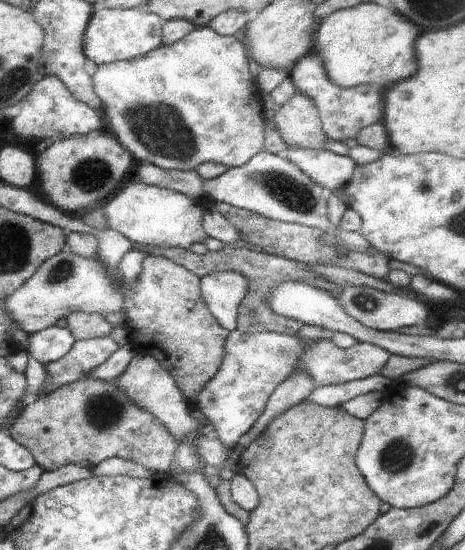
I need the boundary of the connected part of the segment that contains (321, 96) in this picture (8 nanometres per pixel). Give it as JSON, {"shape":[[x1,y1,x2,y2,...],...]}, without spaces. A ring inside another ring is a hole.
{"shape":[[314,52,299,58,288,70,288,76,298,93,315,102,327,138,340,141,344,138,355,138,364,127,382,121,382,98,378,94,380,90,374,90,368,84,339,87,329,79,323,58]]}

